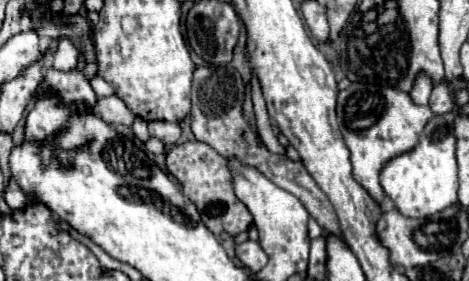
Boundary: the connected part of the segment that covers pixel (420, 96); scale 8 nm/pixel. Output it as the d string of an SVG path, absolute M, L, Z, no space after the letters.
M418 72L414 76L414 86L410 90L410 96L416 104L428 104L432 88L434 88L434 80L426 72Z

